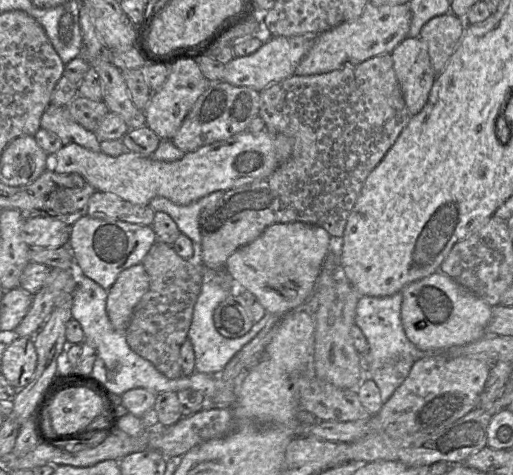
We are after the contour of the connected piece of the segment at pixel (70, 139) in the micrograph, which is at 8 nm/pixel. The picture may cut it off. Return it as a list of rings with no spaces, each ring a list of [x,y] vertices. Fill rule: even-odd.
[[[50,104],[42,114],[40,126],[56,135],[63,146],[77,144],[93,152],[101,151],[96,135],[76,123],[66,106]]]

